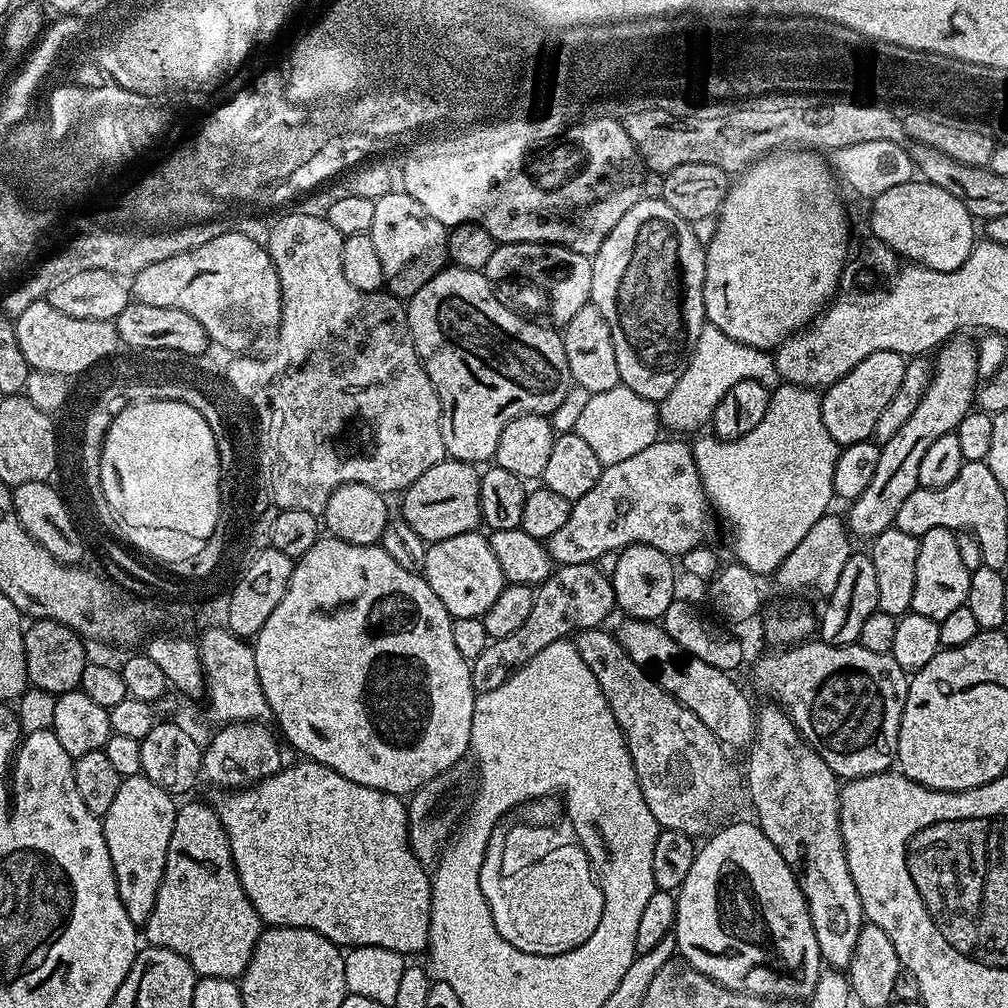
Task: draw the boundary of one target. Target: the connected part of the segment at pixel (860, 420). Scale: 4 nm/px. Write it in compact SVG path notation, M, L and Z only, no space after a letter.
M878 350L870 354L870 358L862 358L850 374L838 378L829 388L823 389L820 398L822 422L826 430L830 430L830 438L841 446L872 440L874 426L878 426L878 417L886 405L894 399L894 393L902 382L902 374L906 374L905 357L890 350Z

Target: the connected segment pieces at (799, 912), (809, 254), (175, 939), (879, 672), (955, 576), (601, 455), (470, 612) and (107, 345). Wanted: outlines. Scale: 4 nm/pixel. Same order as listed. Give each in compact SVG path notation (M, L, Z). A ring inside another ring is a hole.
M727 824L703 841L686 882L678 889L674 931L679 955L691 968L697 968L731 992L807 1001L820 977L822 961L799 879L759 824Z
M781 150L775 154L769 154L757 160L755 164L749 164L743 172L739 173L738 178L731 181L728 192L723 202L720 203L718 219L715 221L716 229L712 232L712 241L707 241L704 250L706 262L704 314L707 323L718 326L718 330L734 338L734 342L751 348L775 350L780 347L783 340L787 340L800 329L808 327L837 295L836 287L840 284L840 271L844 268L844 255L848 252L848 216L844 213L844 204L840 201L839 190L836 189L837 177L829 165L829 169L824 165L824 160L820 156L823 155L812 150Z
M192 800L189 804L181 803L176 809L174 834L170 834L170 846L166 850L166 866L162 882L158 886L158 898L150 918L142 926L142 936L154 948L174 950L182 954L186 962L195 970L197 977L226 978L236 980L244 975L246 966L254 954L254 946L262 931L262 921L258 910L246 898L234 858L230 854L230 838L222 826L215 807L199 804Z
M819 638L793 644L783 650L772 650L752 668L753 686L765 692L788 713L800 736L844 782L887 772L893 767L909 679L909 673L904 672L889 653L866 650L859 642L834 646Z
M951 528L926 530L926 534L920 537L918 562L914 566L911 611L940 621L946 618L946 614L967 605L972 574L969 565L964 565L964 552L956 540L959 540L957 533Z
M624 385L593 393L573 429L589 443L590 450L597 455L604 468L622 462L652 445L659 439L661 430L659 409L655 401L642 398Z
M479 531L467 532L427 545L423 578L453 618L483 618L506 586L502 566L498 558L494 558L488 536L480 535Z
M47 299L26 306L26 310L15 317L14 323L18 350L22 350L22 358L26 358L29 369L38 372L76 378L99 362L117 355L122 348L120 335L113 321L70 318L70 314L54 310Z

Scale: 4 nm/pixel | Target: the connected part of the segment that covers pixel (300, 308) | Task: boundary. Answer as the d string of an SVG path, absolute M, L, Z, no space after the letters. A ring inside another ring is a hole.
M292 210L289 216L284 216L268 232L266 247L274 266L278 270L278 282L282 290L282 318L280 319L280 337L275 348L263 356L236 354L227 361L228 373L226 384L236 396L249 400L256 407L260 416L268 415L268 436L272 439L272 448L280 458L280 463L274 474L282 474L282 478L302 478L300 488L300 506L306 510L323 513L330 494L343 484L361 484L378 490L381 494L388 492L403 493L430 466L445 459L446 453L442 442L442 426L440 425L440 399L418 358L418 350L414 346L414 338L410 334L407 307L397 297L387 291L363 292L346 282L346 274L342 274L342 246L344 235L334 226L330 226L328 219L314 214L302 214L299 210Z

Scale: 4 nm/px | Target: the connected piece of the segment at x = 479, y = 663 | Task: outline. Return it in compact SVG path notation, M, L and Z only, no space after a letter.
M595 563L561 564L540 583L535 589L534 606L530 606L526 622L522 622L514 634L506 634L506 638L489 639L486 650L482 650L482 654L471 661L472 685L477 694L498 690L502 682L526 666L534 654L546 650L546 646L567 640L585 628L599 628L605 623L603 620L616 608L616 595L612 577L596 576L596 567Z

